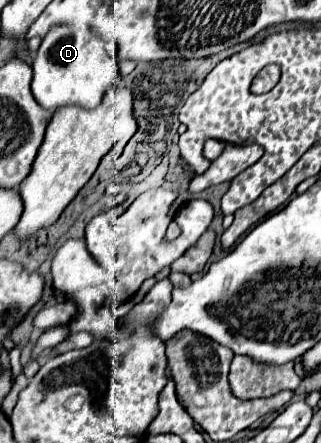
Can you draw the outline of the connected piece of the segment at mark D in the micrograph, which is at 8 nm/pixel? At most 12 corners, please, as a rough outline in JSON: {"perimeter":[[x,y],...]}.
{"perimeter":[[54,27],[32,67],[48,111],[94,109],[118,75],[104,41]]}

